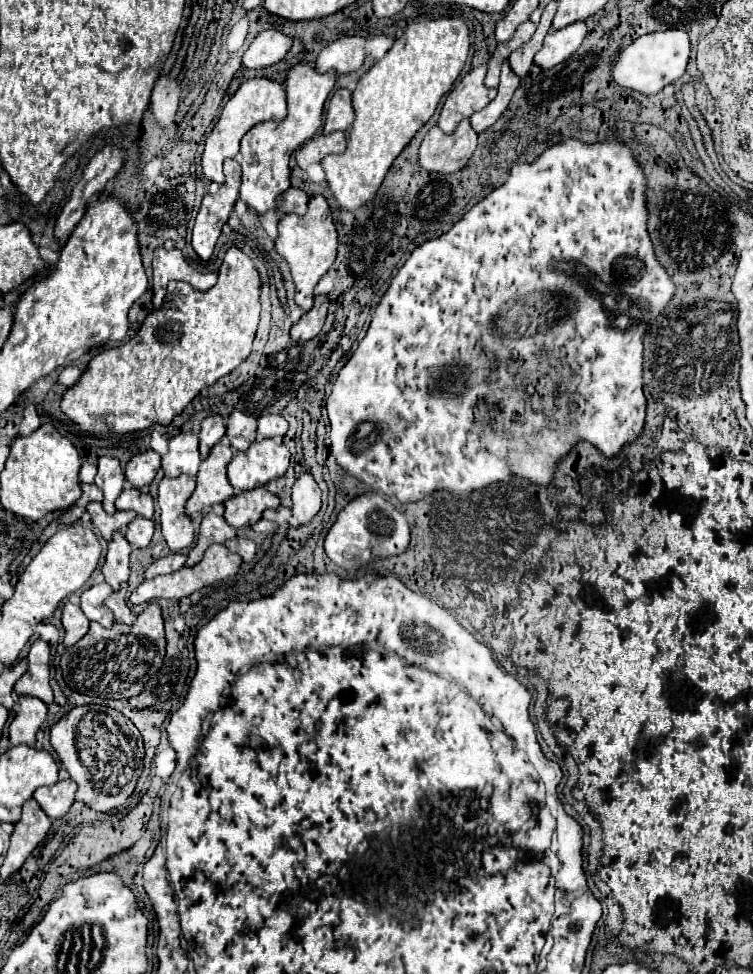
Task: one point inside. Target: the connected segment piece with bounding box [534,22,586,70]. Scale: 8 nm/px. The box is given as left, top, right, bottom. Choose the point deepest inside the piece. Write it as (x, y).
(559, 45)

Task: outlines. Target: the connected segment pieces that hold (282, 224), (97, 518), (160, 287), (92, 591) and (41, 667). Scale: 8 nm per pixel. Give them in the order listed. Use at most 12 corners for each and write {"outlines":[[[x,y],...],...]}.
{"outlines":[[[322,194],[278,222],[276,250],[290,264],[296,304],[334,264],[336,234]],[[90,502],[88,512],[106,540],[136,518],[134,512],[106,514],[100,502]],[[178,248],[154,250],[152,304],[162,306],[176,274],[200,274]],[[110,584],[90,586],[80,596],[80,608],[92,622],[110,628],[114,622],[104,600]],[[36,640],[28,670],[14,684],[18,694],[52,704],[48,682],[50,644]]]}

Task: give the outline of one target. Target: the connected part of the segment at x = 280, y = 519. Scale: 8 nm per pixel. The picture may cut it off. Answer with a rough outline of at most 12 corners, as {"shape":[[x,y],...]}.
{"shape":[[288,508],[266,510],[262,516],[284,526],[292,516]]}

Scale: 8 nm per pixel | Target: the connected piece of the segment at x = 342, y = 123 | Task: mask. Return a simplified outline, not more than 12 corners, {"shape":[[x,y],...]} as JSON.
{"shape":[[338,88],[326,110],[324,134],[348,130],[352,98]]}

